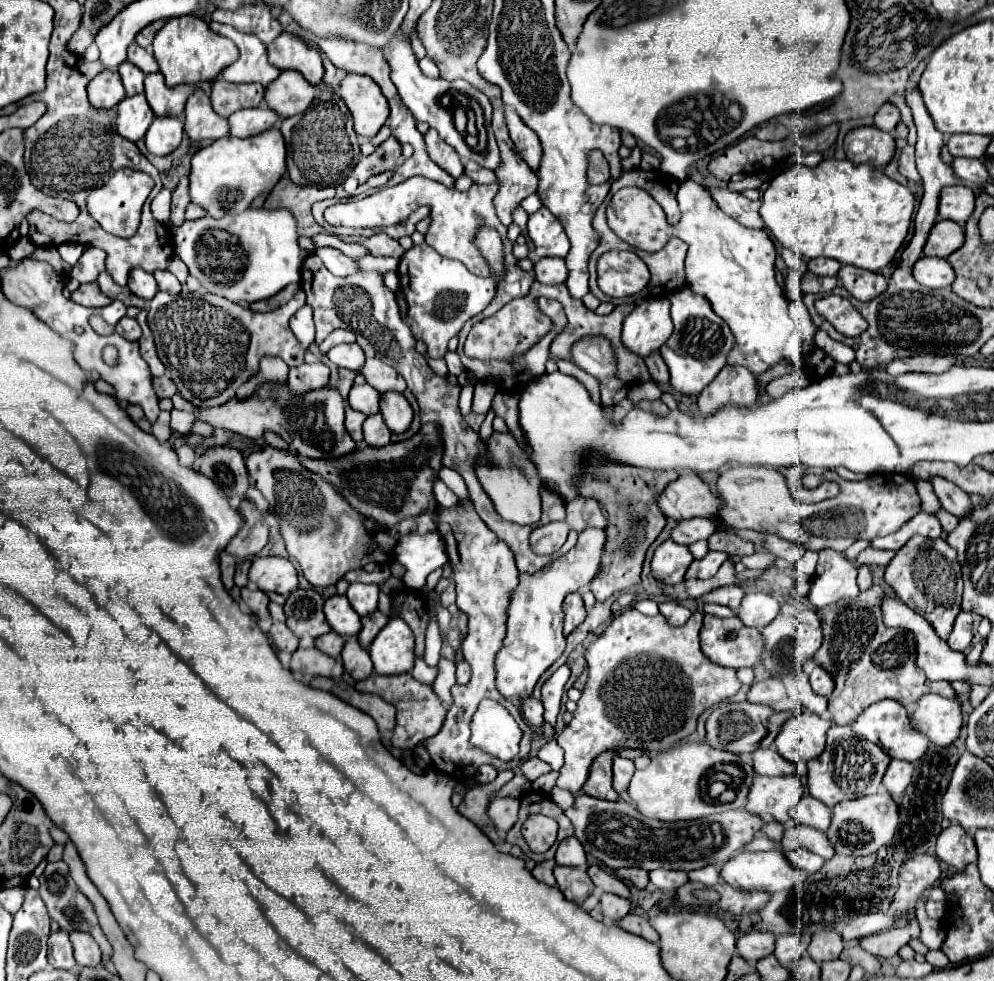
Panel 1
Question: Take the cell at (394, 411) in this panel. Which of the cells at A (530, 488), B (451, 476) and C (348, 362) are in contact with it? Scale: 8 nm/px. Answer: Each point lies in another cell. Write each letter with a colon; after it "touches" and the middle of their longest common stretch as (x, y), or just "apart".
A: apart
B: apart
C: apart

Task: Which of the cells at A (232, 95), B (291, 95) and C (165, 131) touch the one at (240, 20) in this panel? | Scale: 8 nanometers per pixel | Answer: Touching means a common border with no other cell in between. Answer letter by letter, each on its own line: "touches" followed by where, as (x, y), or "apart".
A: apart
B: apart
C: apart

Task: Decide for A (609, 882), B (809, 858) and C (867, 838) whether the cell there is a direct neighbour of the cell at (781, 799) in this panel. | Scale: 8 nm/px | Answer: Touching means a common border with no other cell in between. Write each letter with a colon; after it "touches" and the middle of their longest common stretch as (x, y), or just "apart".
A: apart
B: apart
C: apart

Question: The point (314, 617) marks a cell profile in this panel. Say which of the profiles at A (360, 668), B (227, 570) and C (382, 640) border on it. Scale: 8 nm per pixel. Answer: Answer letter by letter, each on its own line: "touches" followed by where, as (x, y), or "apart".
A: apart
B: apart
C: apart

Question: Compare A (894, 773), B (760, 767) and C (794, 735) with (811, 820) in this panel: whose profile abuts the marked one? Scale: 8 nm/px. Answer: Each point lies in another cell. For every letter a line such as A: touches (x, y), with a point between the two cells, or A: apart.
A: apart
B: apart
C: apart

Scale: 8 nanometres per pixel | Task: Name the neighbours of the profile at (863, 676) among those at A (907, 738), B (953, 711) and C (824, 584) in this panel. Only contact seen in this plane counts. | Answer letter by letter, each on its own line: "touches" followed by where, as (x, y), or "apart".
A: touches (878, 702)
B: touches (931, 693)
C: touches (840, 600)

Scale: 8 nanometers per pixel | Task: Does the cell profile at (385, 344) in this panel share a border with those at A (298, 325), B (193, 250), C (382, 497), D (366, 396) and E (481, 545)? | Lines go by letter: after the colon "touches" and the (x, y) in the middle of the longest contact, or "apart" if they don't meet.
A: touches (313, 320)
B: touches (301, 269)
C: touches (440, 437)
D: apart
E: touches (495, 534)

